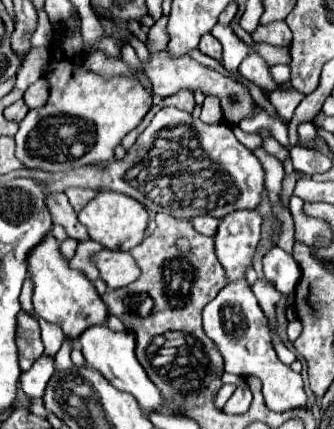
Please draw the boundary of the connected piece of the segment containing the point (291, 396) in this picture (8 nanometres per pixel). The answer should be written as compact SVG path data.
M246 278L230 282L224 290L220 290L220 294L212 302L204 306L204 332L208 334L208 338L216 342L218 350L222 352L226 362L226 372L260 378L262 394L270 410L286 412L296 408L308 408L302 376L292 372L290 366L278 360L272 348L272 336L270 336L272 332L268 318L258 306L258 300L252 294Z

